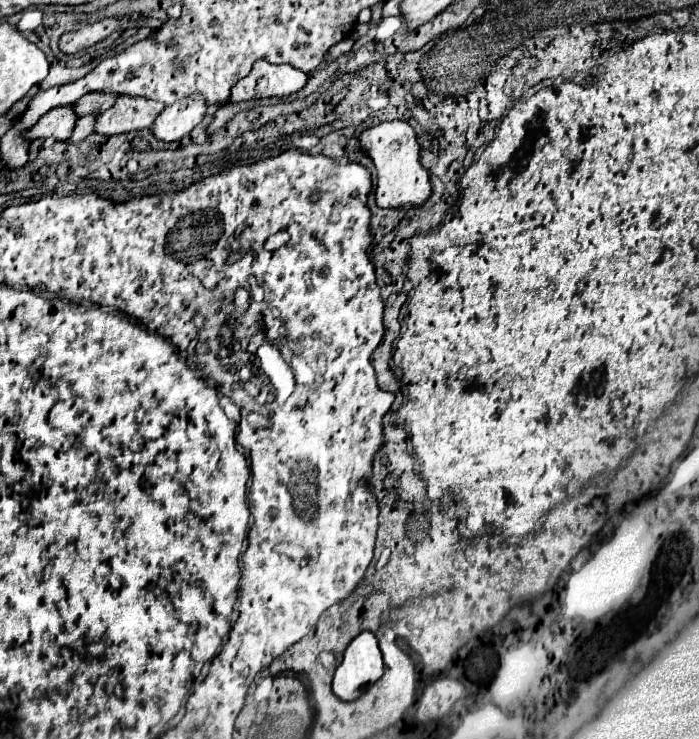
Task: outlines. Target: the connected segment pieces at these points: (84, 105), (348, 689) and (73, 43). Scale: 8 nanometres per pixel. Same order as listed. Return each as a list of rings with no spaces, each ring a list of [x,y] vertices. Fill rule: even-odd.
[[[87,93],[85,97],[81,97],[75,103],[75,111],[77,111],[79,117],[97,115],[97,113],[113,107],[117,99],[119,99],[117,93]]]
[[[371,631],[359,633],[347,647],[341,665],[333,677],[333,693],[351,701],[367,691],[383,675],[383,657],[377,637]]]
[[[103,19],[97,21],[93,25],[85,25],[77,31],[69,31],[59,39],[59,49],[63,53],[77,53],[83,51],[99,41],[103,41],[105,37],[109,37],[115,29],[121,29],[121,23],[117,19]]]

